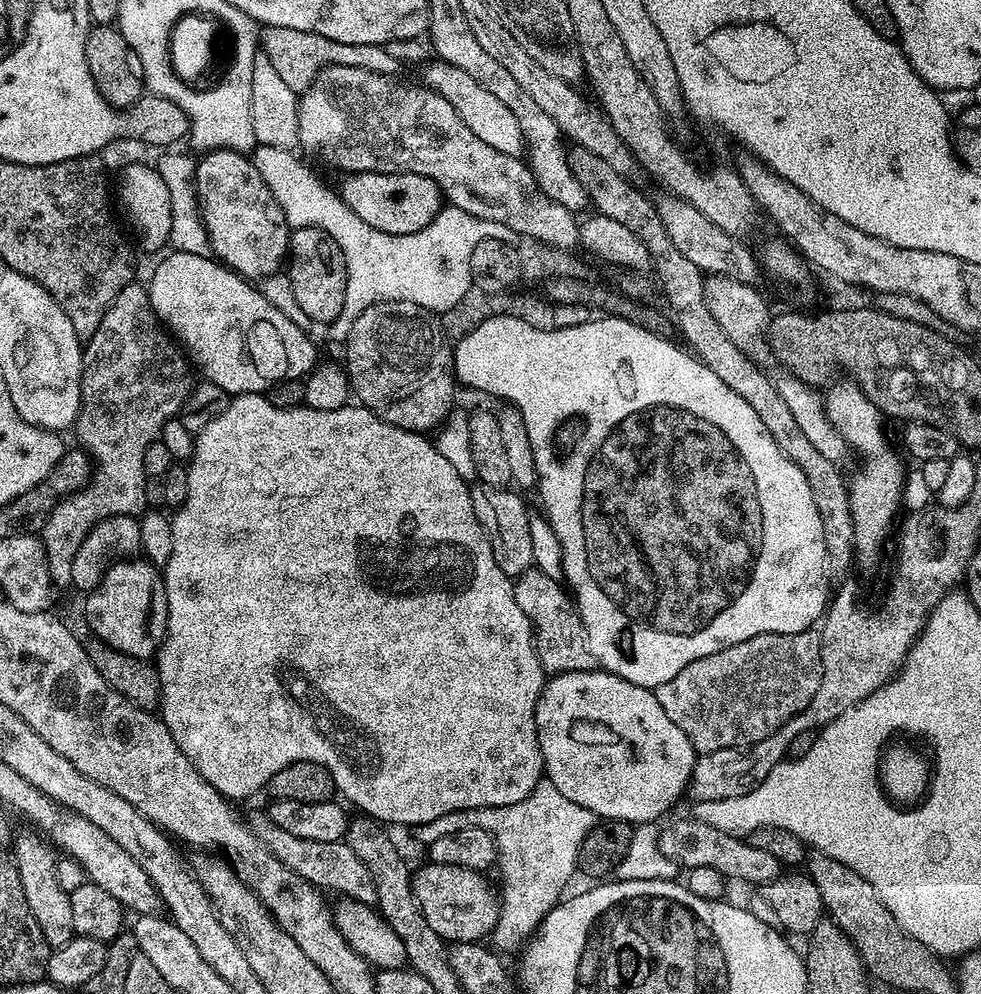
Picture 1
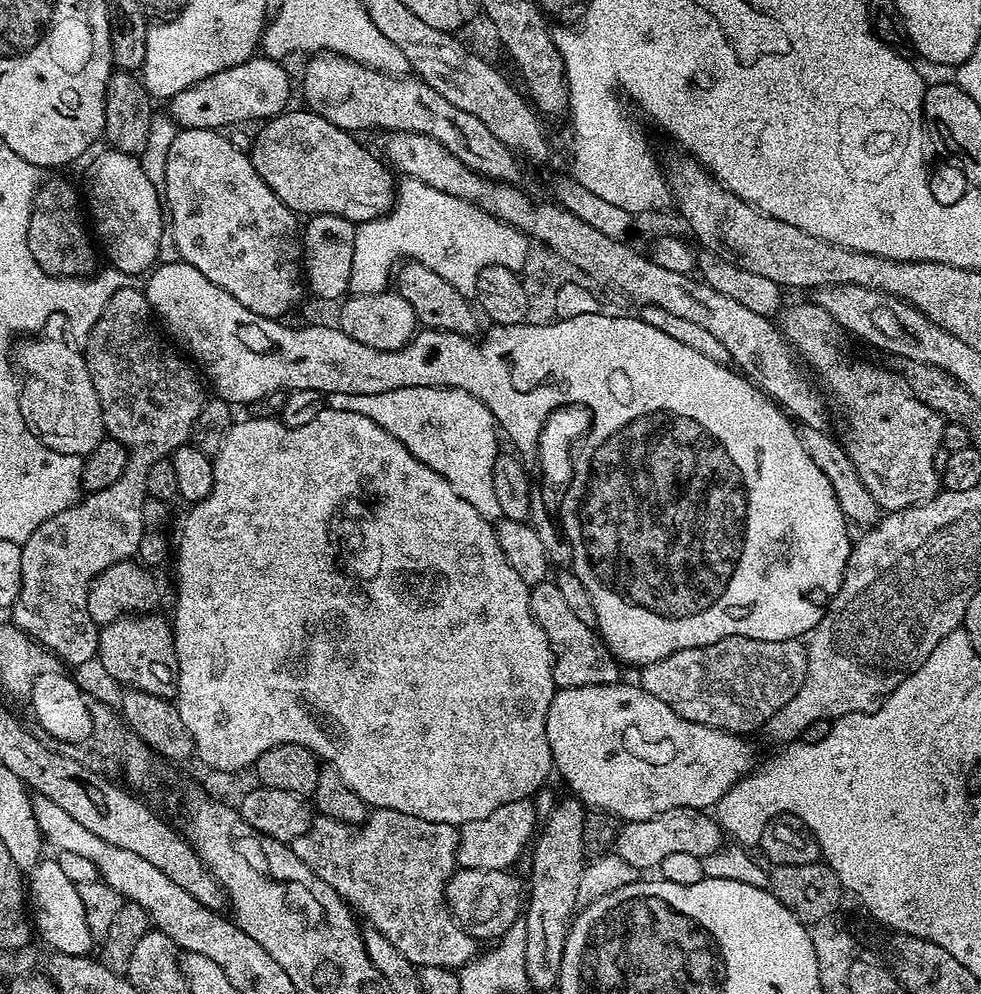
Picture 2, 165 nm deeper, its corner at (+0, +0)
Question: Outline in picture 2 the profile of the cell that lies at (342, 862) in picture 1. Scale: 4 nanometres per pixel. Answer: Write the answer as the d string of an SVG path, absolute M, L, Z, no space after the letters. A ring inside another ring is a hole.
M377 808L369 811L367 820L361 825L347 824L332 816L313 819L306 834L291 841L290 846L294 854L298 854L298 858L302 858L302 862L310 866L310 870L318 874L326 886L334 889L345 904L355 909L361 917L364 915L371 927L390 938L390 942L394 942L394 946L406 954L410 963L420 968L438 966L459 970L473 963L478 955L476 937L464 931L462 925L452 917L448 900L444 897L444 887L458 867L456 851L459 837L455 824L439 824L426 818L414 818L414 814Z

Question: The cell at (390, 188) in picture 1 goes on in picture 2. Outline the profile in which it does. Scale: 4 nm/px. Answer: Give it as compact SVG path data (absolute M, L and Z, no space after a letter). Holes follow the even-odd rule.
M286 110L279 116L259 125L260 133L250 147L254 170L278 194L278 198L292 212L313 216L341 216L359 226L368 220L384 216L396 203L398 180L393 169L379 155L375 156L368 148L363 148L356 141L357 137L344 128L326 122L318 114L307 110L292 112Z

